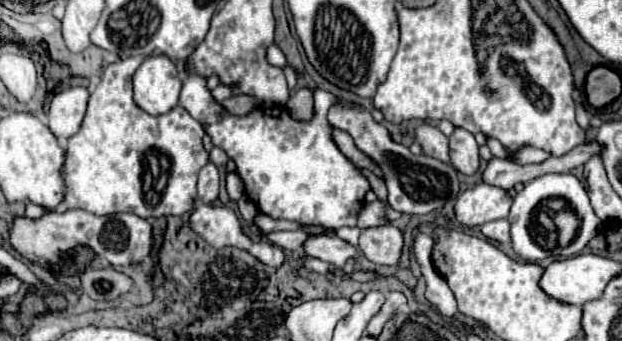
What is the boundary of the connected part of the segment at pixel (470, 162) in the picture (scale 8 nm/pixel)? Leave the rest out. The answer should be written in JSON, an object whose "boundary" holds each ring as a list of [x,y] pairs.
{"boundary":[[[455,129],[449,137],[451,163],[463,175],[475,175],[479,171],[479,145],[475,137],[465,129]]]}

